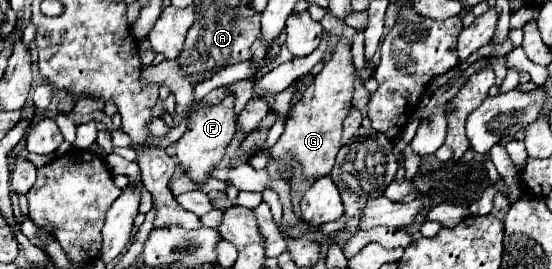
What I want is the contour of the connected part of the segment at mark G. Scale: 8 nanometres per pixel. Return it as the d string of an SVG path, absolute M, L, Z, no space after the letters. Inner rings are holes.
M341 38L333 46L333 54L325 60L323 70L315 76L313 84L303 92L299 102L293 106L285 132L271 148L271 154L279 160L285 154L293 154L297 164L303 168L305 178L321 178L327 176L335 164L335 156L341 148L341 132L343 120L347 118L353 106L353 84L355 84L355 64L351 56L351 42Z

